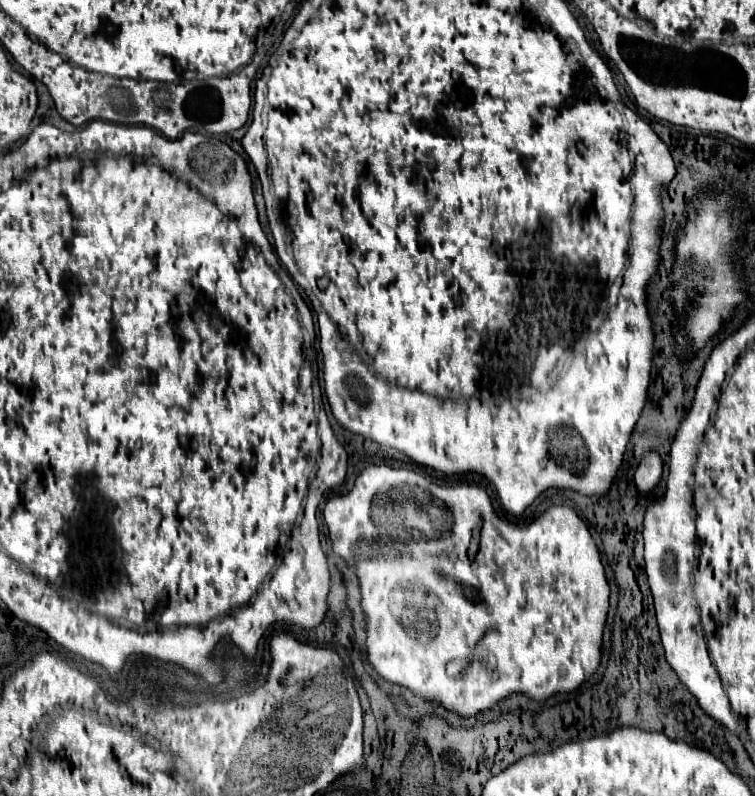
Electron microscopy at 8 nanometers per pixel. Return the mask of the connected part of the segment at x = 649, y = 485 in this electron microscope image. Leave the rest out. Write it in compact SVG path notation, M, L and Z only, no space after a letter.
M650 451L642 457L642 461L636 469L636 475L634 475L638 493L640 495L652 493L656 489L656 485L660 483L660 477L662 477L662 461L656 451Z

